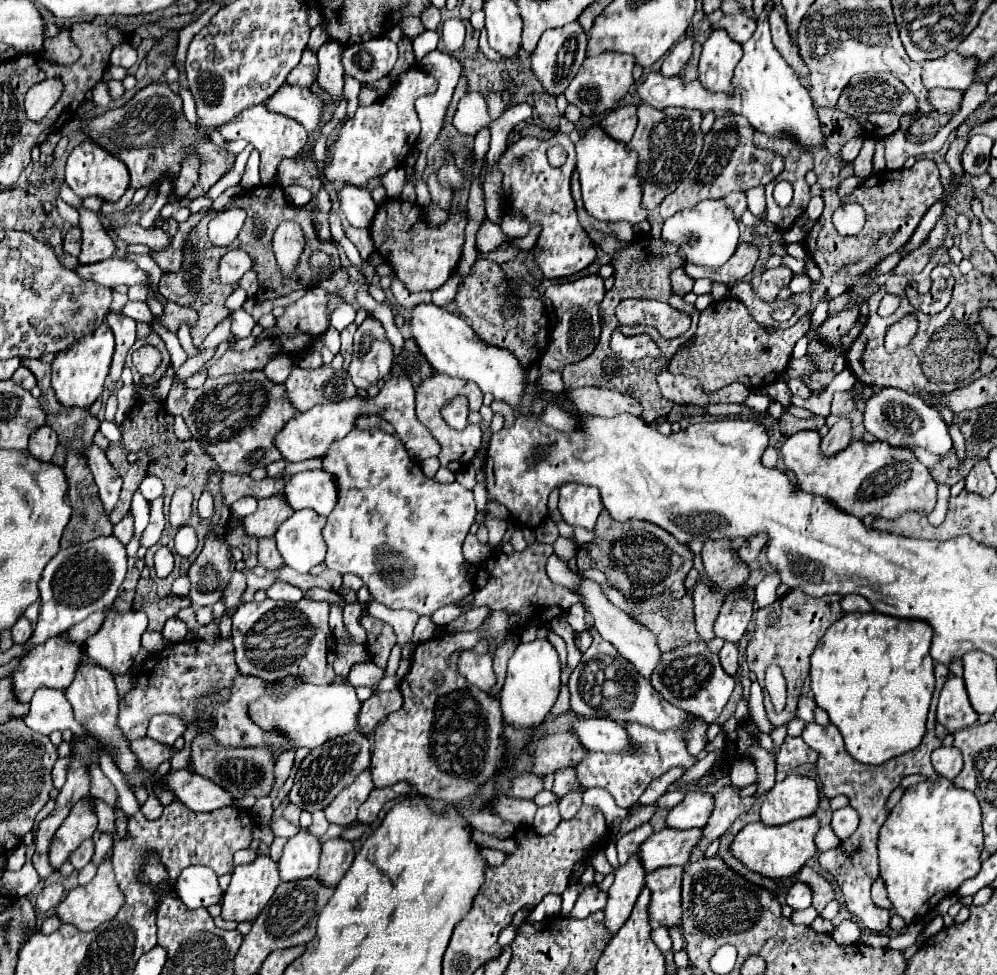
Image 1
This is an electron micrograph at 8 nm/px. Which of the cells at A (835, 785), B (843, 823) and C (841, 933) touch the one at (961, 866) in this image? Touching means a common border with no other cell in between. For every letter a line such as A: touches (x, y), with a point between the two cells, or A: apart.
A: touches (877, 843)
B: apart
C: apart

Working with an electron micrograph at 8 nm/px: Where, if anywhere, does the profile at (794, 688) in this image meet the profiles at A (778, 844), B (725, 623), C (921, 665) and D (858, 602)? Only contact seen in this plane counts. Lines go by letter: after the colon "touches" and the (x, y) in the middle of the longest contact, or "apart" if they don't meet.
A: apart
B: touches (754, 615)
C: touches (818, 642)
D: touches (840, 605)

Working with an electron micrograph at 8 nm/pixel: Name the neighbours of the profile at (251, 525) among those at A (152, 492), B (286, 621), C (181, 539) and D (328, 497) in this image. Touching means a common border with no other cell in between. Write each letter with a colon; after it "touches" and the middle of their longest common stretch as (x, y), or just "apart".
A: apart
B: apart
C: apart
D: touches (287, 503)

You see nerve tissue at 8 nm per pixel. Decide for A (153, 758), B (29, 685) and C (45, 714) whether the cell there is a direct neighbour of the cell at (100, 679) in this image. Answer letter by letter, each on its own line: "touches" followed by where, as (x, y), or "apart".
A: touches (137, 760)
B: touches (75, 673)
C: touches (72, 710)

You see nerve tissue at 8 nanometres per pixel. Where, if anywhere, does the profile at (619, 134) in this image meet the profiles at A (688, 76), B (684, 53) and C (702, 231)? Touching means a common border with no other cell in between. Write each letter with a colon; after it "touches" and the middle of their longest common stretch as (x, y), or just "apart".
A: apart
B: apart
C: apart

